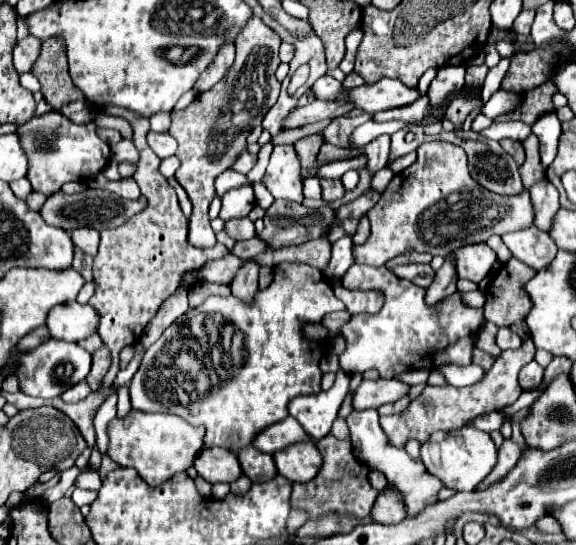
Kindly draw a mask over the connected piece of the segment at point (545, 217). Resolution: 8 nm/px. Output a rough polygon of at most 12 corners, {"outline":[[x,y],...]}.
{"outline":[[551,181],[531,187],[535,225],[549,231],[559,193]]}

